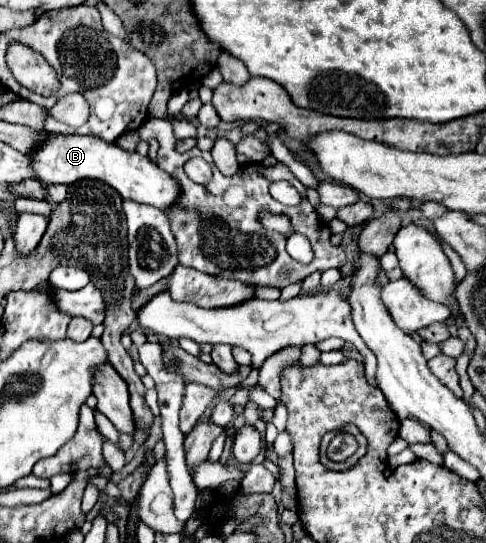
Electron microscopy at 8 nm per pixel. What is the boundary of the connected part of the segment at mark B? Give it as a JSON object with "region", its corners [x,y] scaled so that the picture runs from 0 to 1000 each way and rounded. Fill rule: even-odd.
{"region":[[[103,249],[99,267],[86,267],[86,274],[78,274],[78,282],[66,285],[66,308],[91,341],[111,337],[144,341],[160,330],[193,326],[218,333],[222,341],[235,341],[235,348],[243,348],[243,355],[251,355],[255,366],[300,374],[333,389],[346,389],[354,378],[362,378],[374,355],[366,330],[329,311],[317,297],[309,297],[296,285],[267,282],[243,267],[202,260],[202,252]]]}

